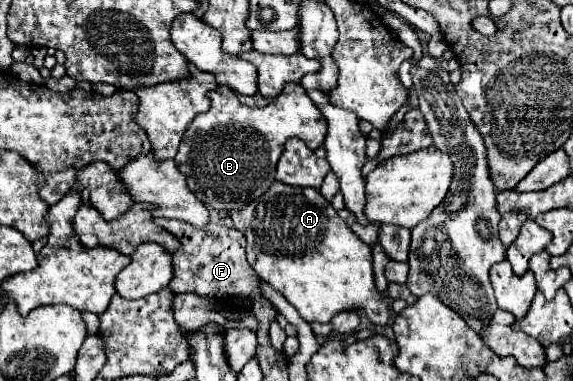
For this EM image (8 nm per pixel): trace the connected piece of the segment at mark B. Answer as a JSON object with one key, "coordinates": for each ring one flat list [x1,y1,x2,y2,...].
{"coordinates":[[299,83,285,85,283,91,269,105,261,109,251,109,243,105,237,99,237,95,227,87,217,87,215,91,209,93,209,99,211,99,209,111,195,117,195,121,189,125,187,133,183,135,175,163,179,171,187,177,189,189,199,197,199,201,203,201,211,209,233,211,233,209,239,209,243,203,247,203,251,195,259,195,267,191,275,181,275,167,289,139,297,137,313,151,319,149,325,141,327,121,323,121,323,115,319,113,319,109,307,97,305,89]]}

